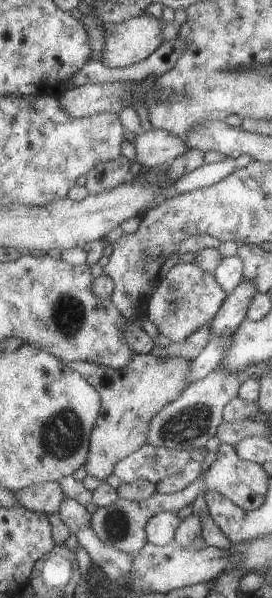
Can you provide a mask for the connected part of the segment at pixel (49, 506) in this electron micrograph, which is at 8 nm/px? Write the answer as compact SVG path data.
M45 482L16 491L21 506L34 512L53 516L57 513L62 499L65 497L58 482Z

